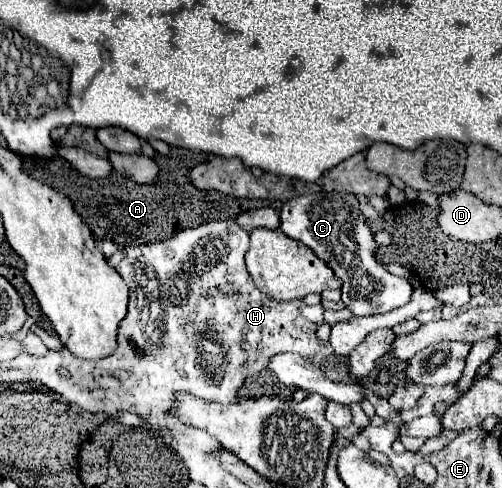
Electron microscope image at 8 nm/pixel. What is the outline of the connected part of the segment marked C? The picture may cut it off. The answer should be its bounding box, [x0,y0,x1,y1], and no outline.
[281,192,413,316]

